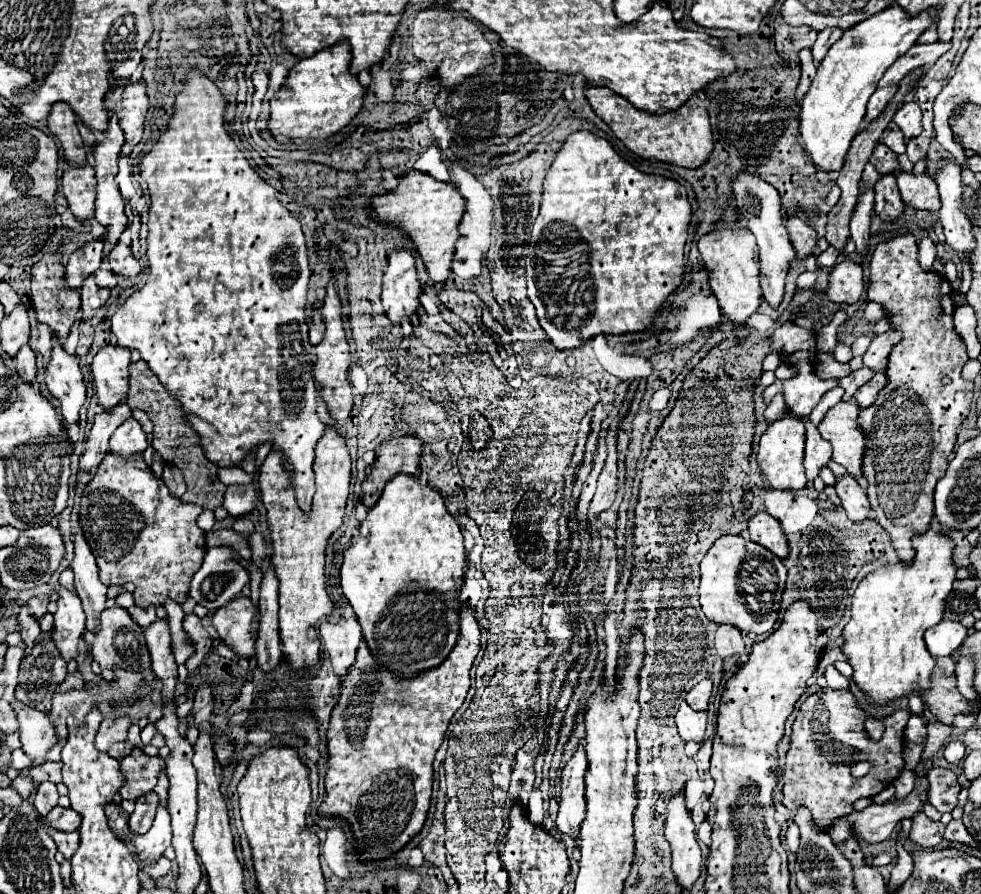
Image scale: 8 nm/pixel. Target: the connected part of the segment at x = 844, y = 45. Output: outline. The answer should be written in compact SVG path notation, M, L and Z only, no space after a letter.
M890 3L882 13L876 13L854 27L830 47L826 57L818 65L818 73L800 103L800 137L804 149L812 155L814 163L822 171L836 171L842 167L850 141L860 131L860 121L866 113L866 103L874 93L884 71L904 55L916 39L938 21L942 7L926 9L918 15L908 15L896 3Z

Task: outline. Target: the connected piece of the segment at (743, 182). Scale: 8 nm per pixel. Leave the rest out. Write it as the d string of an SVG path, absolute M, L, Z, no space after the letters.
M738 171L738 175L732 181L732 193L736 201L736 209L744 215L746 227L756 235L758 251L760 251L760 285L762 295L770 303L770 307L778 307L784 295L784 279L788 273L788 263L794 259L796 251L788 239L788 231L782 223L782 203L780 193L766 181L762 181L760 175Z

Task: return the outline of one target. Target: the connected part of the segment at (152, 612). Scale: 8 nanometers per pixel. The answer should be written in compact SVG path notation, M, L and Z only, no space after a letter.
M132 605L128 609L128 613L132 615L132 619L140 625L140 627L148 627L154 619L156 619L156 605L150 605L150 607L138 607L138 605Z

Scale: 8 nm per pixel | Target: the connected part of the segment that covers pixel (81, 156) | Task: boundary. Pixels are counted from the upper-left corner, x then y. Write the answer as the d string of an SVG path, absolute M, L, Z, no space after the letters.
M54 103L46 119L46 125L48 125L48 131L54 137L58 137L58 141L62 143L64 157L74 161L76 165L84 165L88 151L76 129L76 115L72 107L68 103Z

